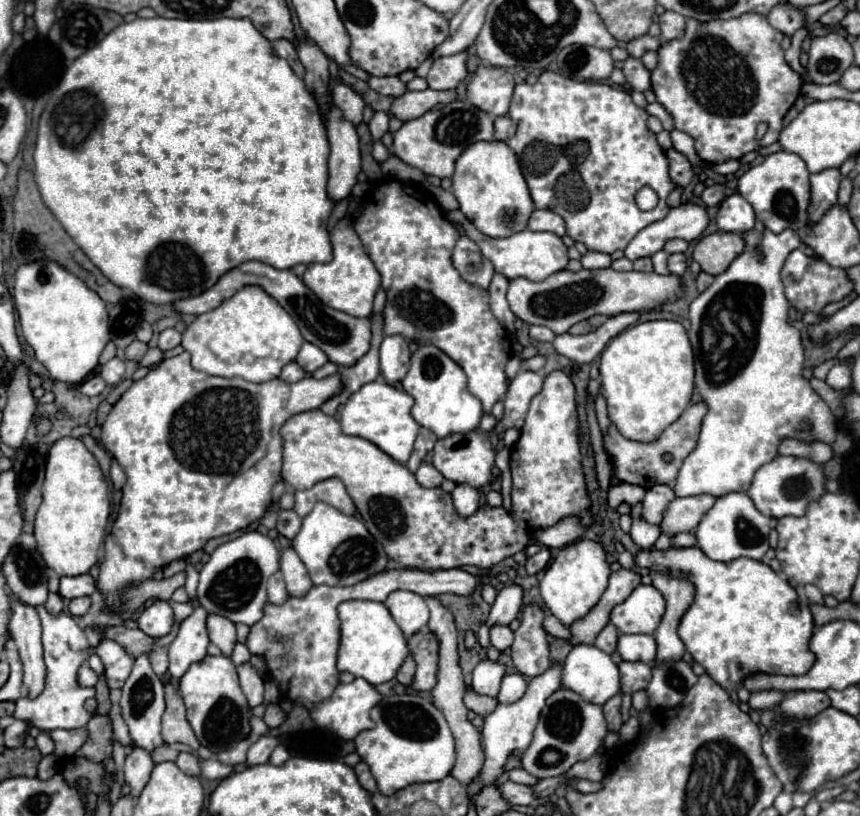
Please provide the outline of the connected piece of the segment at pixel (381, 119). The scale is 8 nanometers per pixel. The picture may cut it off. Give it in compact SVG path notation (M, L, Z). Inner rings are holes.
M381 111L375 113L375 117L369 123L369 129L371 129L373 141L381 141L381 137L389 131L389 115L387 113L381 113Z

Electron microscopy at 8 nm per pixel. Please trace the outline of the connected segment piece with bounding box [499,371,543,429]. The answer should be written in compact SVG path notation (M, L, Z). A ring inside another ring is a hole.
M521 371L509 385L507 397L505 397L505 415L499 421L503 429L509 427L523 427L527 409L531 399L541 391L543 387L543 379L535 373L535 371Z

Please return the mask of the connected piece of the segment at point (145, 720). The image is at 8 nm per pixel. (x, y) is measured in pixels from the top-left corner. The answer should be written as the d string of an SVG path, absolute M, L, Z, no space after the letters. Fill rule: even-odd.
M149 651L137 657L135 667L133 667L129 679L123 685L121 711L123 711L123 719L125 719L127 727L129 727L129 733L133 737L133 743L137 747L143 747L147 751L153 751L155 747L163 745L163 737L161 737L161 717L165 713L165 685L155 675L155 671L151 667Z

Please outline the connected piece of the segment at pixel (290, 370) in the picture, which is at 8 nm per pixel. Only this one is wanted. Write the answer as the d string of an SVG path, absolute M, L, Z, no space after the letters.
M293 361L293 363L289 363L289 365L285 365L283 367L283 371L281 371L281 375L279 375L279 379L283 379L283 381L287 381L287 383L297 383L297 381L301 381L301 379L305 379L305 371Z

